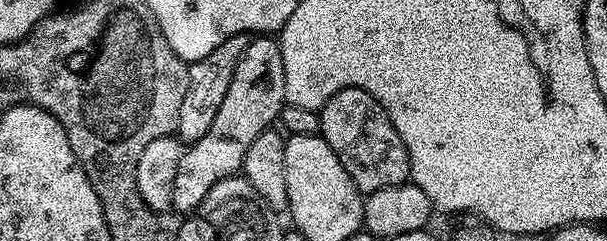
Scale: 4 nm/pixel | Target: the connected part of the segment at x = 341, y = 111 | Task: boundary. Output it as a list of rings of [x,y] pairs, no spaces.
[[[345,86],[336,96],[323,104],[318,116],[321,138],[336,152],[336,160],[344,164],[344,172],[352,176],[352,184],[363,195],[376,192],[380,188],[395,186],[410,178],[408,152],[386,115],[386,109],[367,91],[359,86]]]

